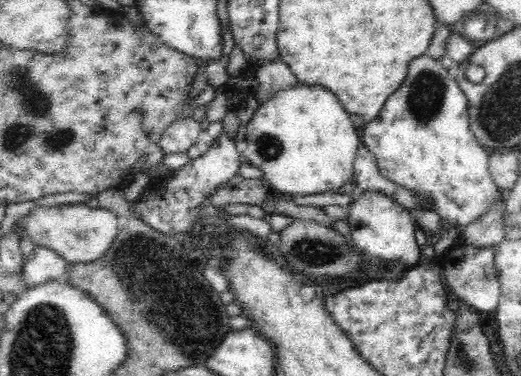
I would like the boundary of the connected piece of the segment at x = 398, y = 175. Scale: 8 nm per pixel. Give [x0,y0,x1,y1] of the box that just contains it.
[359,54,503,229]

